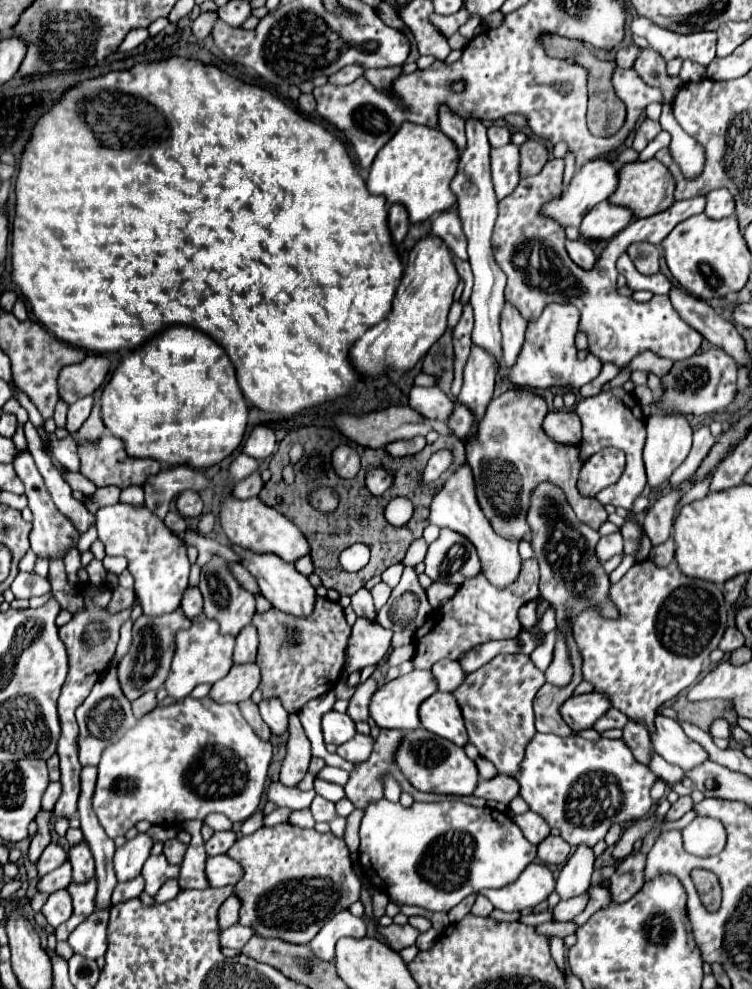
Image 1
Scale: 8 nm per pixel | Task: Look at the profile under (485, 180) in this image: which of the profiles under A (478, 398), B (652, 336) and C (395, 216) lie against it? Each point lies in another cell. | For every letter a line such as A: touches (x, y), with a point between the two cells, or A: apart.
A: touches (487, 350)
B: touches (494, 252)
C: apart

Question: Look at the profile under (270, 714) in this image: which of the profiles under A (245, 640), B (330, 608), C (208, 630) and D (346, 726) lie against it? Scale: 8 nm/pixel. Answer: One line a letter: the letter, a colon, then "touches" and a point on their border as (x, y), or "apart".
A: apart
B: touches (281, 702)
C: apart
D: apart

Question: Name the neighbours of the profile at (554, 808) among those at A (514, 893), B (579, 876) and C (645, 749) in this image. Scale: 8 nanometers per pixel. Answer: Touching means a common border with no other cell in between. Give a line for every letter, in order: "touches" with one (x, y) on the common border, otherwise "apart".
A: apart
B: touches (582, 845)
C: touches (633, 753)

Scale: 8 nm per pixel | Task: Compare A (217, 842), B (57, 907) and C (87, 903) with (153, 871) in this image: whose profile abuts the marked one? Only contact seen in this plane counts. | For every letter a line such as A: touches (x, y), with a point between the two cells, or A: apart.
A: apart
B: apart
C: apart

